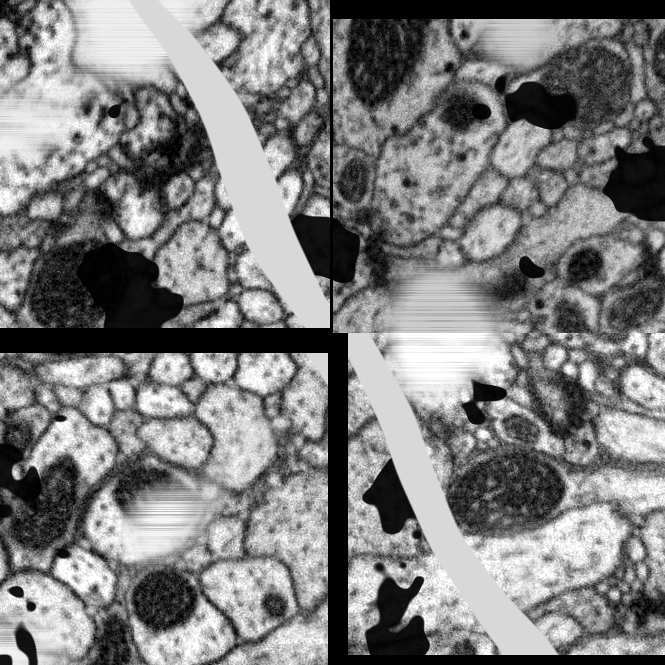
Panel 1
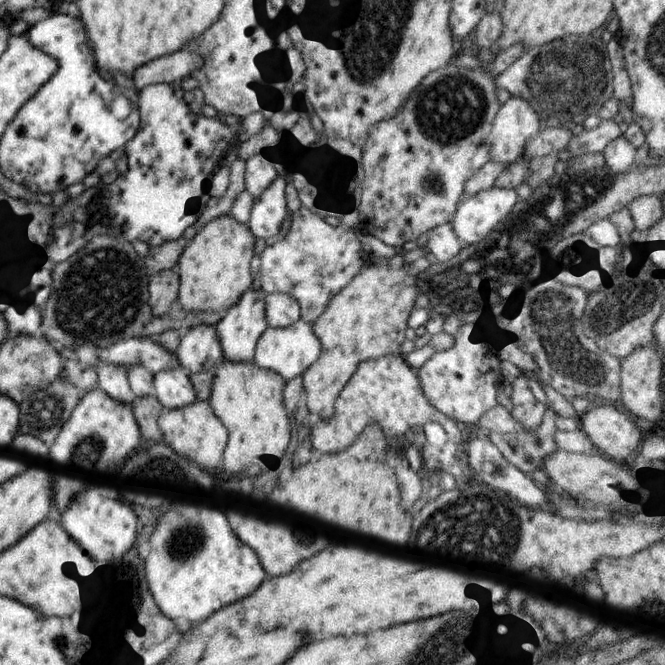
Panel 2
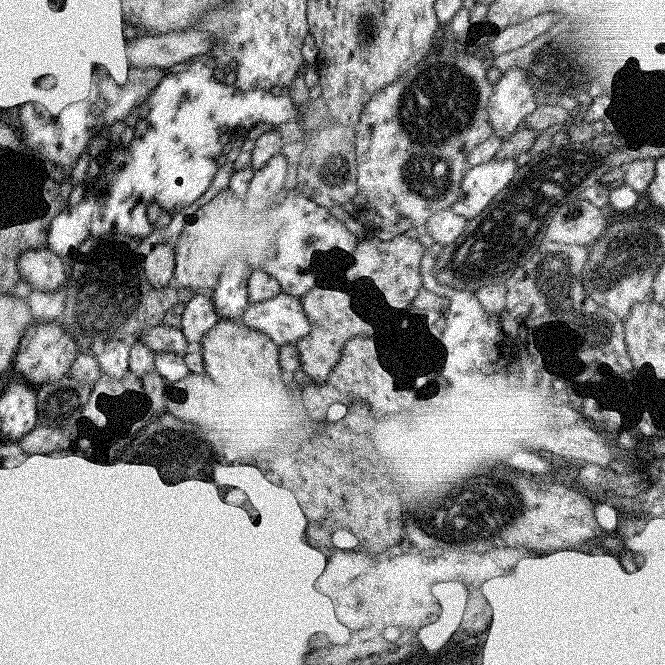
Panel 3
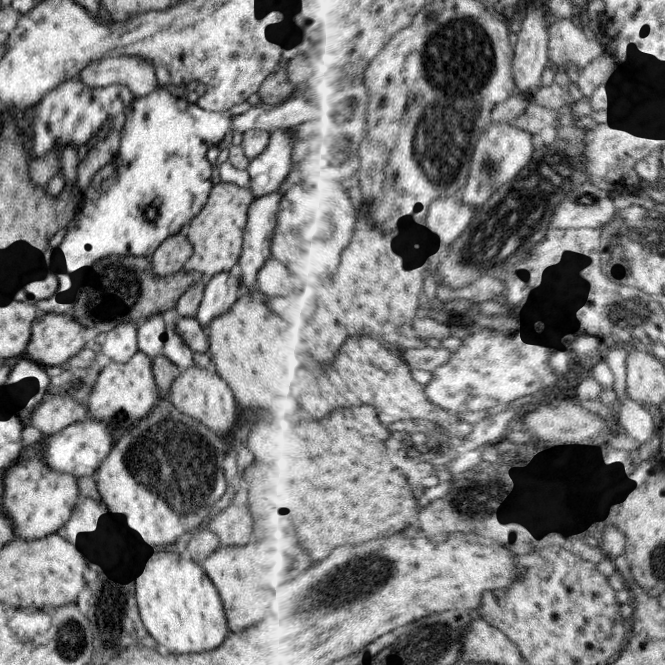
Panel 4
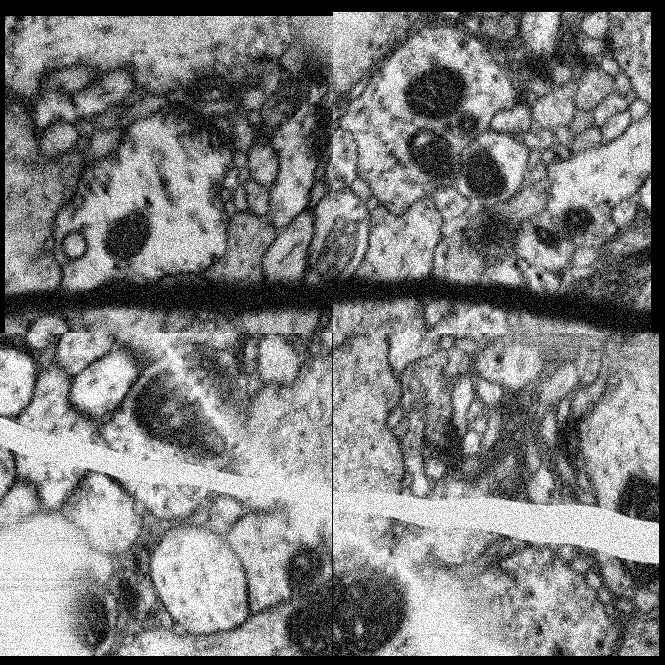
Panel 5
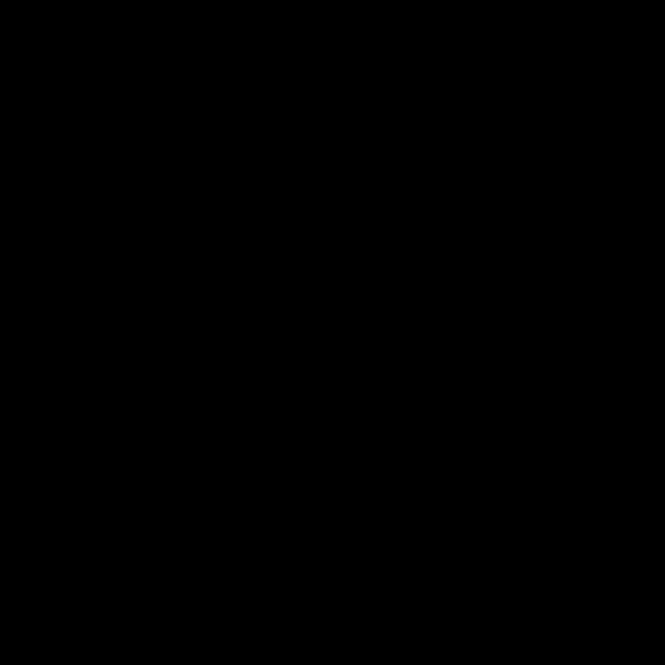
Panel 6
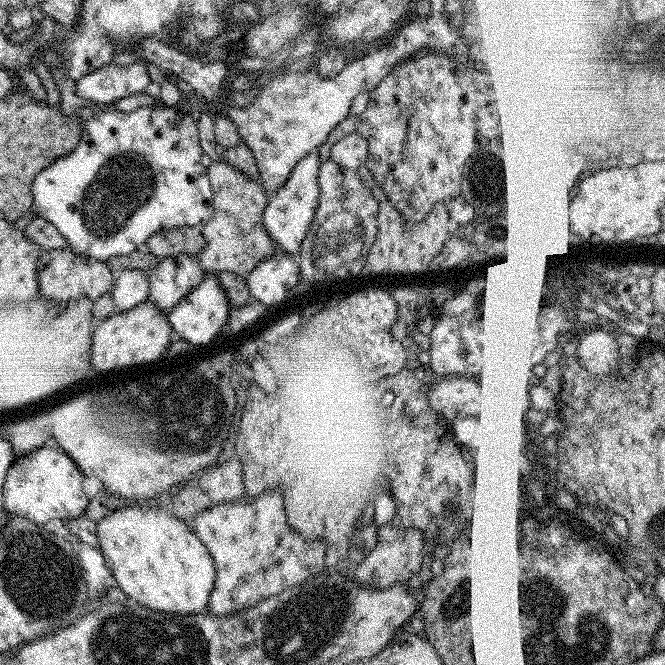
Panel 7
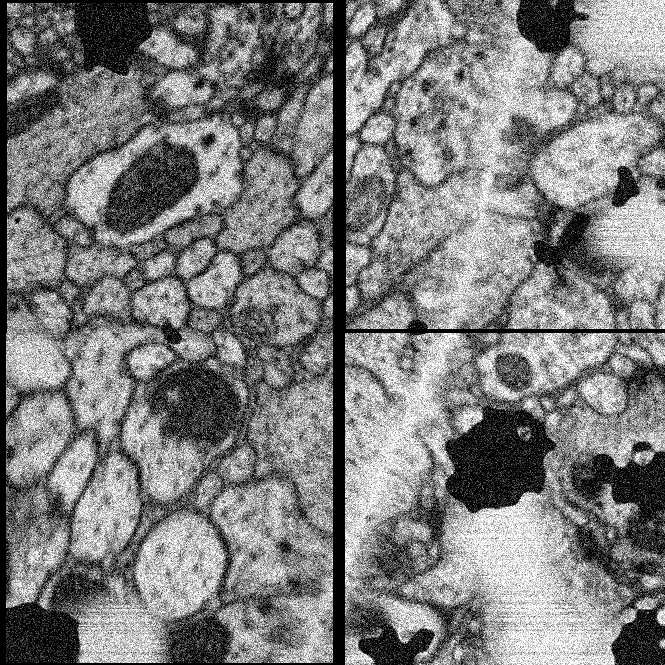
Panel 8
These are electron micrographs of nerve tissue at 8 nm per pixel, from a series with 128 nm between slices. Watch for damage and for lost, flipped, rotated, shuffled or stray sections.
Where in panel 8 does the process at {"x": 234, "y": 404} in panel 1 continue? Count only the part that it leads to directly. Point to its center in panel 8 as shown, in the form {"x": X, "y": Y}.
{"x": 273, "y": 314}

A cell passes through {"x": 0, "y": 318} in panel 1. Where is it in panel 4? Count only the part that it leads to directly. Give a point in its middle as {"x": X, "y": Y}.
{"x": 162, "y": 155}

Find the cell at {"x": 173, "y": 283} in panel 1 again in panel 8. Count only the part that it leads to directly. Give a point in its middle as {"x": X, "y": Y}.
{"x": 266, "y": 210}

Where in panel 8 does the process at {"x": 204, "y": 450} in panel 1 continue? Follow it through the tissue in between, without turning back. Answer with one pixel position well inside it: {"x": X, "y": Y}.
{"x": 188, "y": 341}

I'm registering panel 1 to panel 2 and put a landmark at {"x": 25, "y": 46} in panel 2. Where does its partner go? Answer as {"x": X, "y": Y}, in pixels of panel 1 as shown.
{"x": 21, "y": 35}

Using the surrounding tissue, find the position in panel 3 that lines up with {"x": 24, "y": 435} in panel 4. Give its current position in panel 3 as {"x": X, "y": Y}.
{"x": 19, "y": 452}

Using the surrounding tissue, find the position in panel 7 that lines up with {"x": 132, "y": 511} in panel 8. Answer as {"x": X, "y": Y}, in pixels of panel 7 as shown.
{"x": 80, "y": 485}

